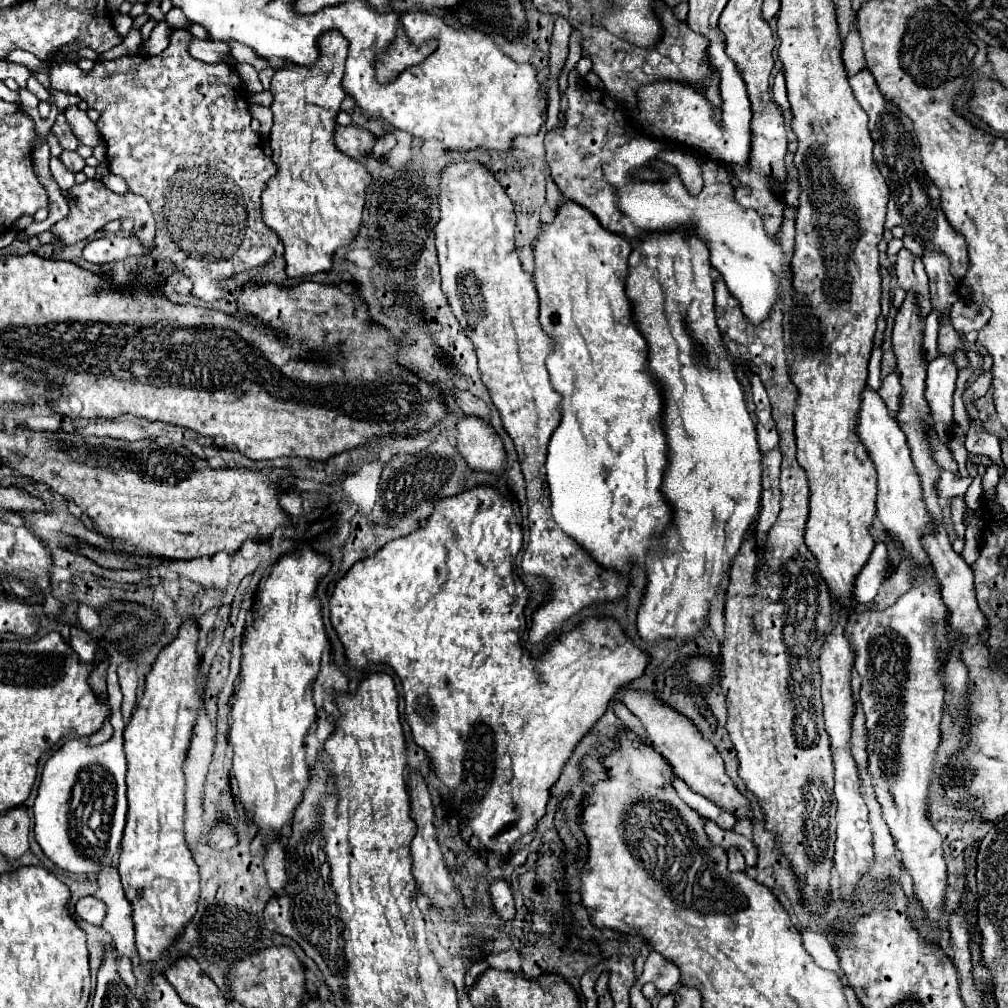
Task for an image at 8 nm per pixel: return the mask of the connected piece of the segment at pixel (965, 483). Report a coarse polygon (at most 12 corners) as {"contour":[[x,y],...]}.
{"contour":[[942,471],[938,497],[964,495],[972,477]]}

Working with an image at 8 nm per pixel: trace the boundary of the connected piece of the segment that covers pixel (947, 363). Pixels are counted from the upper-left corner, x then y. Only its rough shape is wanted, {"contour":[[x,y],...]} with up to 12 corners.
{"contour":[[938,355],[926,367],[934,423],[952,423],[956,361]]}

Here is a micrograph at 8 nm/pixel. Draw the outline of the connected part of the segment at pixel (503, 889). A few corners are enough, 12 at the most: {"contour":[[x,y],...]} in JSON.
{"contour":[[504,881],[490,887],[500,917],[512,919],[514,899]]}

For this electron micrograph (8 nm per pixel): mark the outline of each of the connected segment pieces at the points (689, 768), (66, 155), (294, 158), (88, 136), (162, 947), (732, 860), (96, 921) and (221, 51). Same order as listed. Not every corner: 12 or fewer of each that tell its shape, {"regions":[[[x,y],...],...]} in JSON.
{"regions":[[[624,691],[654,749],[696,793],[736,817],[748,801],[716,747],[648,693]],[[62,151],[60,159],[70,171],[86,165],[76,151]],[[348,41],[272,77],[264,223],[286,275],[334,267],[368,169],[334,143]],[[68,105],[64,115],[74,135],[88,147],[100,145],[96,123],[86,111]],[[184,621],[124,729],[118,873],[142,963],[192,921],[184,763],[204,695]],[[738,849],[728,851],[728,869],[734,873],[747,866]],[[82,897],[76,917],[100,925],[106,905],[94,897]],[[192,39],[190,55],[204,63],[230,63],[230,45]]]}

